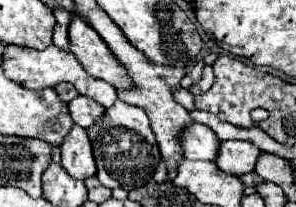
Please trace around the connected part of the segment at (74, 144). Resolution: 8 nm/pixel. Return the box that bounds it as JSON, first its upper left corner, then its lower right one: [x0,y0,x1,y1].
[61,126,97,180]

